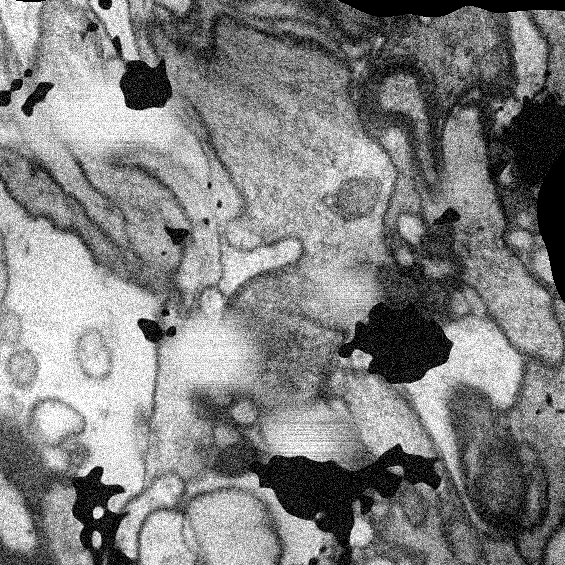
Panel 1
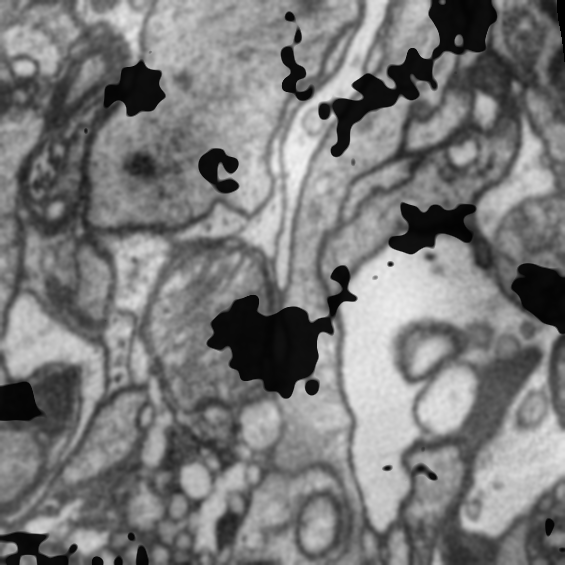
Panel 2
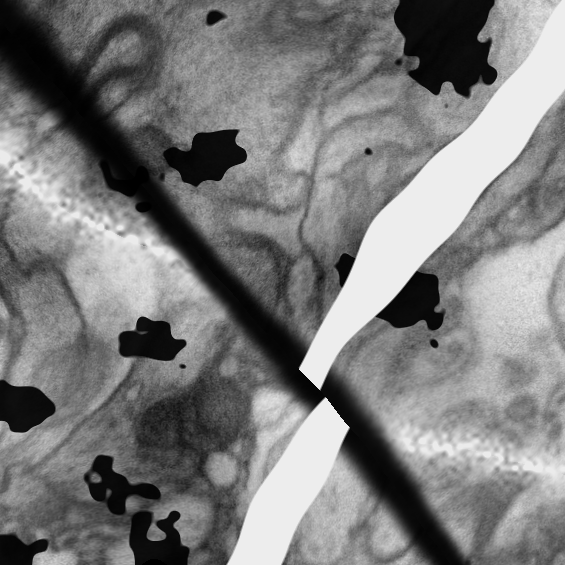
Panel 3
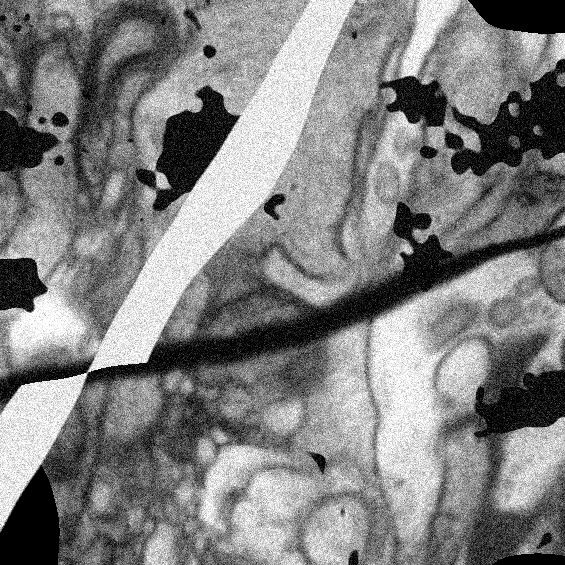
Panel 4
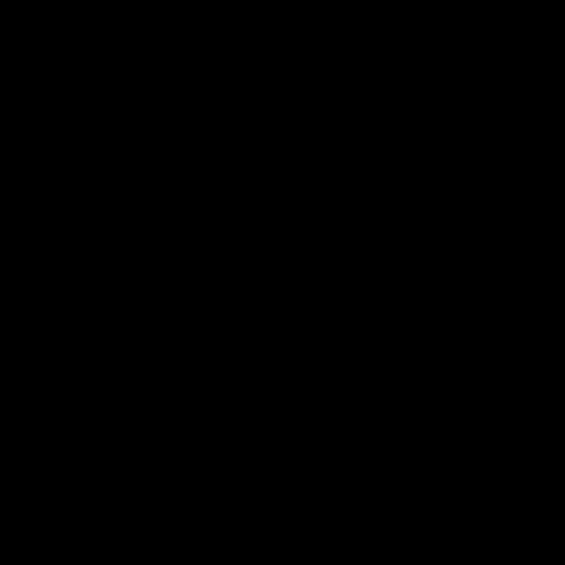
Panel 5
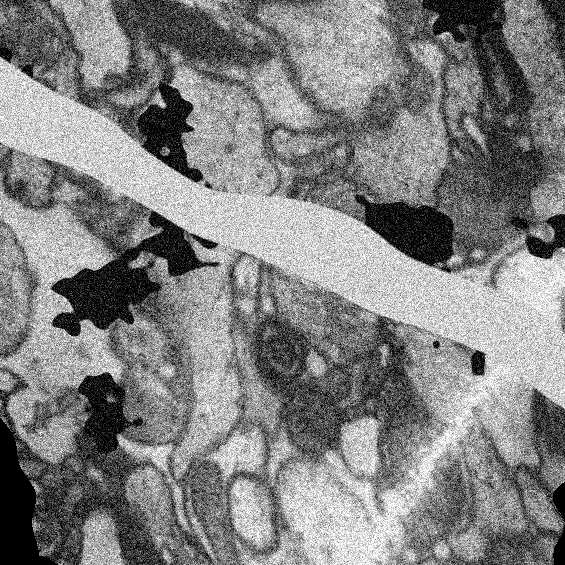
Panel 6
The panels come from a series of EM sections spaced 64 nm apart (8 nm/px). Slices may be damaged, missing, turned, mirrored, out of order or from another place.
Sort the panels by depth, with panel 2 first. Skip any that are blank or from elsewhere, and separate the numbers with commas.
2, 4, 1, 3, 6

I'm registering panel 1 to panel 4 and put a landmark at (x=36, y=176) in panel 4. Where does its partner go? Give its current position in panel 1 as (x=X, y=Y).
(x=491, y=216)

